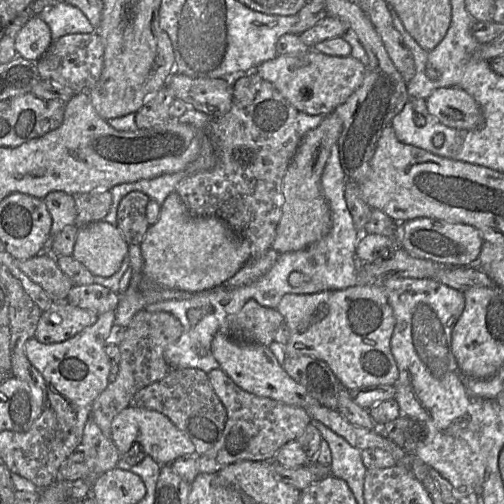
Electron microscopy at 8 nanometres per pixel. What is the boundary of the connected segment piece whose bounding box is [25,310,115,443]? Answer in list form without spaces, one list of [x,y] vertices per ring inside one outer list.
[[[107,311],[98,316],[97,321],[83,329],[74,337],[59,343],[43,344],[35,338],[25,343],[25,354],[30,363],[42,375],[46,389],[48,406],[82,442],[84,428],[94,400],[109,384],[112,365],[105,352],[105,341],[114,325],[115,311]]]

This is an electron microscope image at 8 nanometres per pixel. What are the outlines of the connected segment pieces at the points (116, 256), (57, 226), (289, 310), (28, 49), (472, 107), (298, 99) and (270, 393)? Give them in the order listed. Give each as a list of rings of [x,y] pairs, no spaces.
[[[98,221],[78,228],[73,258],[93,275],[110,277],[120,269],[128,246],[117,226]]]
[[[55,191],[49,193],[43,198],[48,211],[52,217],[52,225],[50,230],[47,246],[42,253],[49,254],[51,240],[66,226],[75,225],[76,221],[76,205],[74,195]]]
[[[359,283],[342,290],[313,294],[285,294],[276,310],[290,330],[290,338],[285,347],[287,356],[311,356],[325,361],[342,386],[348,390],[396,383],[399,370],[390,347],[395,318],[382,283]]]
[[[35,16],[30,18],[19,30],[15,39],[15,49],[18,56],[36,62],[51,43],[50,27],[41,16]]]
[[[440,88],[426,99],[430,114],[451,128],[473,130],[484,122],[476,100],[461,88]]]
[[[313,48],[300,54],[277,55],[253,71],[269,81],[298,111],[309,115],[327,115],[344,103],[361,85],[366,66],[351,55],[330,56]]]
[[[217,332],[212,339],[210,351],[219,363],[220,369],[237,386],[251,394],[271,398],[303,409],[310,404],[320,404],[304,386],[288,375],[268,346],[238,342],[221,332]]]

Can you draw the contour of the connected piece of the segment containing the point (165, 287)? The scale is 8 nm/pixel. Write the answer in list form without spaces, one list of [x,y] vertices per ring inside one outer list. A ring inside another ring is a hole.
[[[171,193],[161,207],[156,224],[150,226],[140,244],[143,257],[140,291],[148,304],[193,294],[222,285],[251,258],[249,243],[218,217],[193,215],[180,195]]]

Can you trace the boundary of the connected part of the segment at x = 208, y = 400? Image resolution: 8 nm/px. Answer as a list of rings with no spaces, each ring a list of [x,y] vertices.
[[[196,368],[171,369],[161,380],[140,389],[129,407],[146,408],[166,416],[195,446],[201,456],[219,441],[227,419],[227,411],[214,392],[207,373]]]

